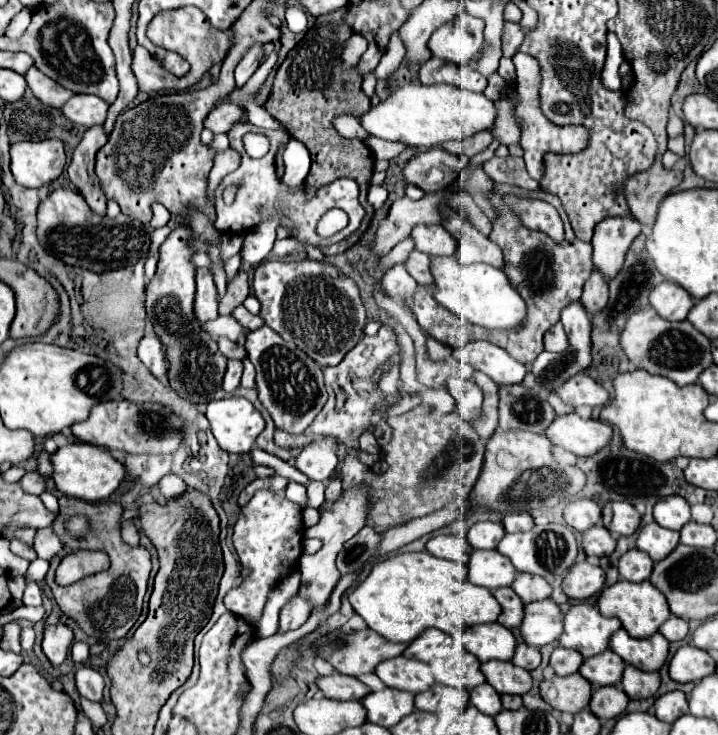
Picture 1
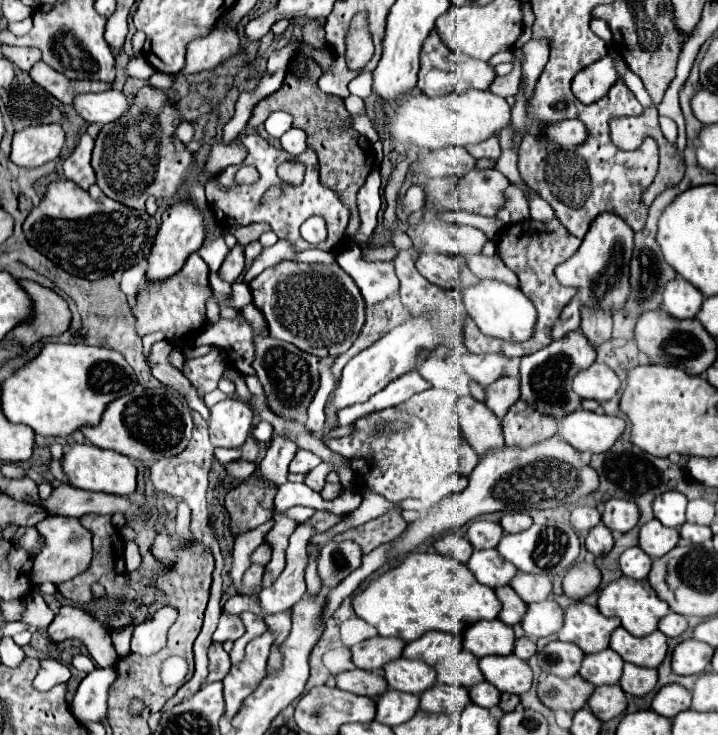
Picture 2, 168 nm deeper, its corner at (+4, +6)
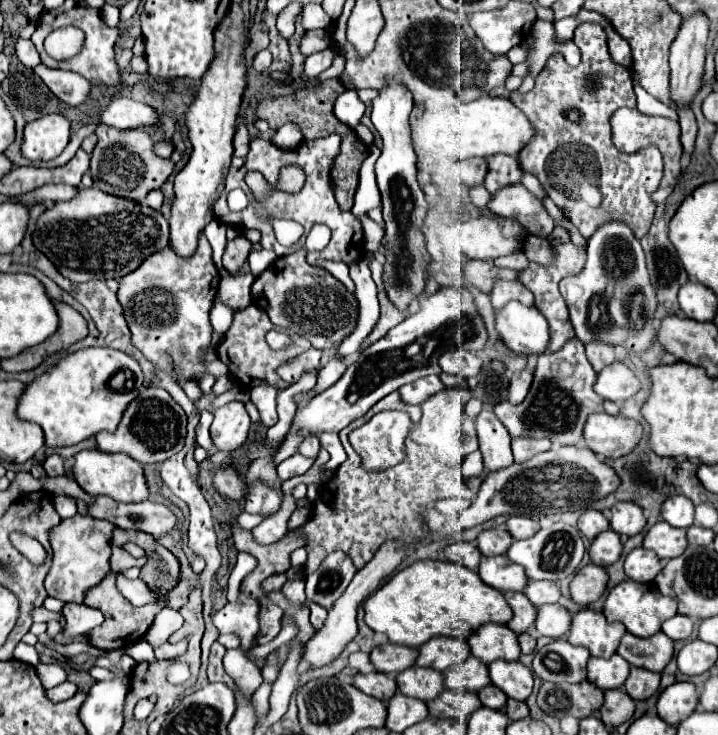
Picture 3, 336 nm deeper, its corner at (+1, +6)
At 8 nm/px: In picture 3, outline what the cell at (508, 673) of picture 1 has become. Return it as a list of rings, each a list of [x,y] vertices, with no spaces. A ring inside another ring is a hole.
[[[495,660],[489,664],[491,682],[501,688],[509,698],[527,700],[533,690],[533,672],[519,660]]]

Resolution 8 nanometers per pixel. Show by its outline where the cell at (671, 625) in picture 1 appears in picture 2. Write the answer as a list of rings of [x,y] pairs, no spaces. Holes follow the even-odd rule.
[[[670,612],[666,614],[660,622],[658,622],[658,630],[662,634],[666,634],[668,638],[676,638],[680,634],[684,634],[688,628],[688,622],[686,622],[686,616],[682,614],[676,614],[676,612]]]

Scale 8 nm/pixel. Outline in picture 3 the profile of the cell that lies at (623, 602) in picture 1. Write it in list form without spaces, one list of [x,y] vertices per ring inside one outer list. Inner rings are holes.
[[[623,580],[609,592],[605,606],[603,606],[603,614],[609,622],[615,622],[615,620],[623,622],[627,632],[631,632],[639,638],[649,638],[661,630],[661,624],[667,618],[677,614],[677,604],[675,604],[675,600],[663,596],[653,582],[641,584],[641,582],[633,582],[633,580]]]

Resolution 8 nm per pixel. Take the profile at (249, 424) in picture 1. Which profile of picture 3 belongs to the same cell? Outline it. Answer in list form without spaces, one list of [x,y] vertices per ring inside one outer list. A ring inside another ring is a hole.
[[[229,402],[213,412],[211,424],[211,440],[219,450],[233,452],[245,444],[247,432],[251,426],[251,418],[243,406],[243,402]]]

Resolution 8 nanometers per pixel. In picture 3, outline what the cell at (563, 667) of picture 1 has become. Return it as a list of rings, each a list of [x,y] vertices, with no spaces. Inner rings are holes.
[[[565,638],[553,640],[547,646],[543,646],[541,650],[535,652],[533,658],[533,672],[541,678],[541,680],[549,680],[549,682],[581,682],[587,676],[587,660],[589,660],[589,650],[583,646],[573,646],[569,644]]]

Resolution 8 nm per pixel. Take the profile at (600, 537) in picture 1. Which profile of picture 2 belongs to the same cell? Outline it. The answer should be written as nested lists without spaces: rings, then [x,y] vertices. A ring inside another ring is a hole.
[[[598,524],[596,528],[592,528],[584,540],[584,546],[588,552],[592,552],[594,556],[604,556],[608,554],[608,550],[612,550],[614,540],[612,540],[612,532],[604,526]]]

